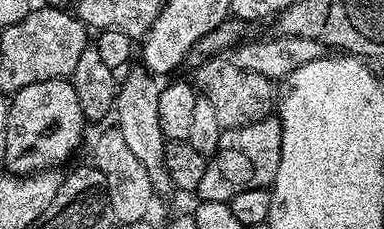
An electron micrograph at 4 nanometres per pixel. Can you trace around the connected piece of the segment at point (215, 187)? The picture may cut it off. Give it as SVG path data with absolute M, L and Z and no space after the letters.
M268 116L253 124L224 130L217 144L217 152L208 157L205 176L201 176L201 184L197 191L198 201L230 203L231 198L237 196L237 192L245 192L249 188L270 187L275 181L278 167L278 117Z

